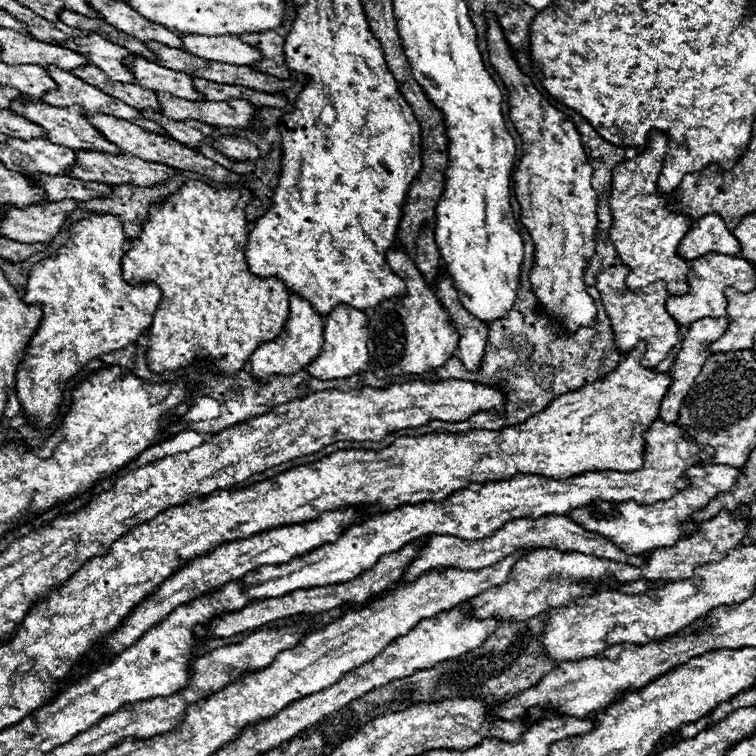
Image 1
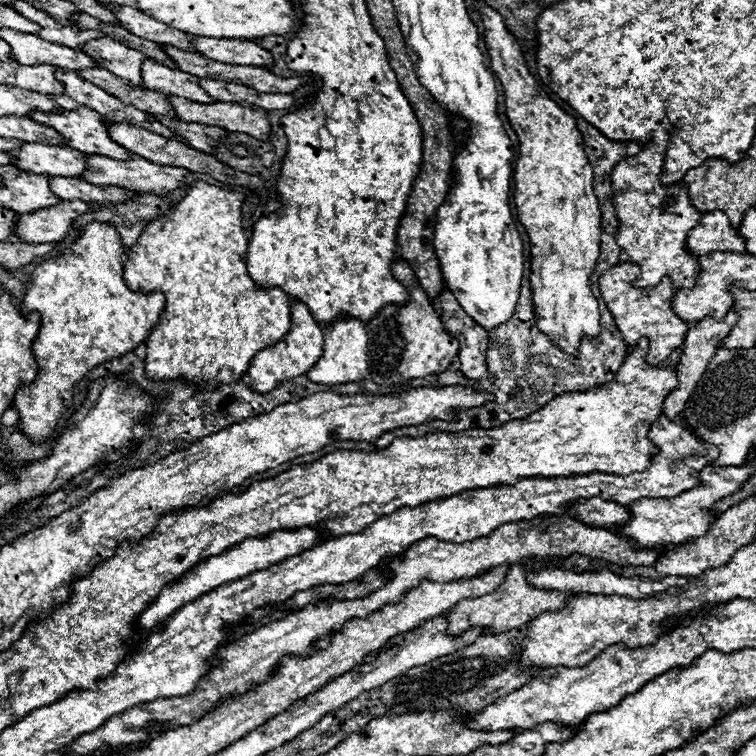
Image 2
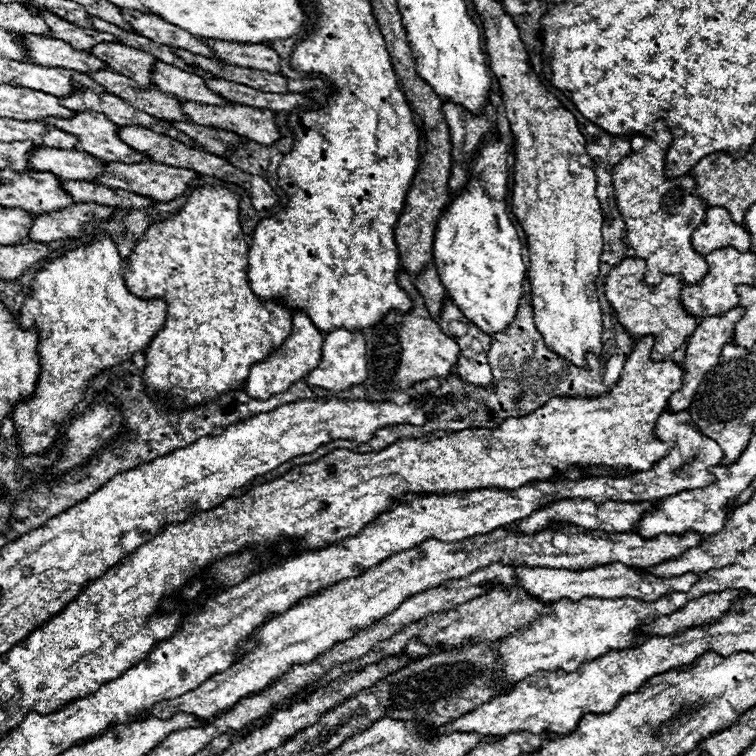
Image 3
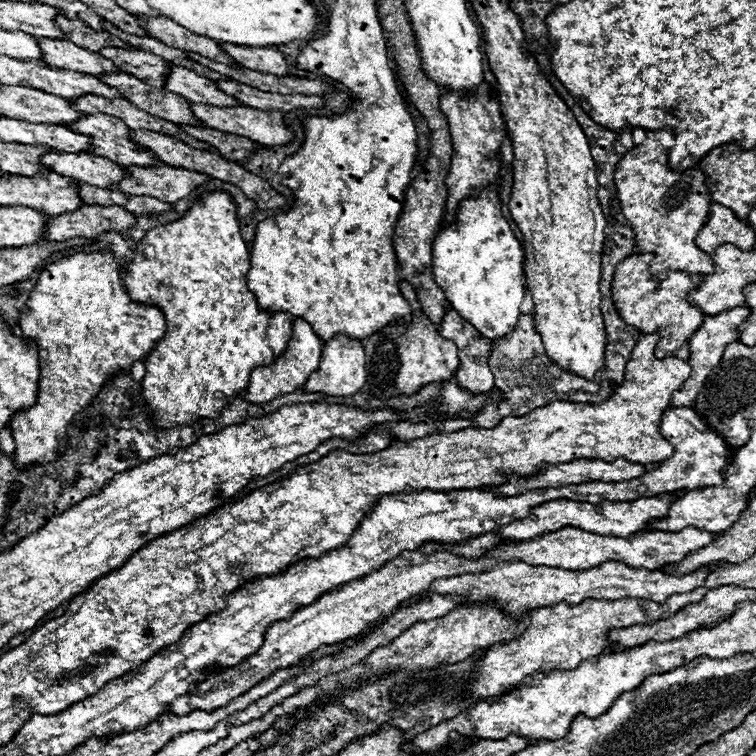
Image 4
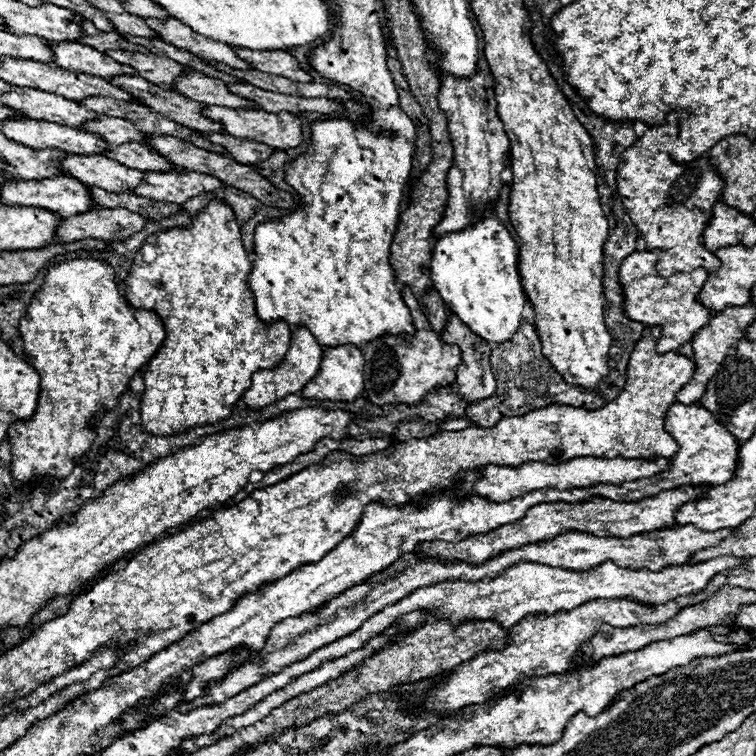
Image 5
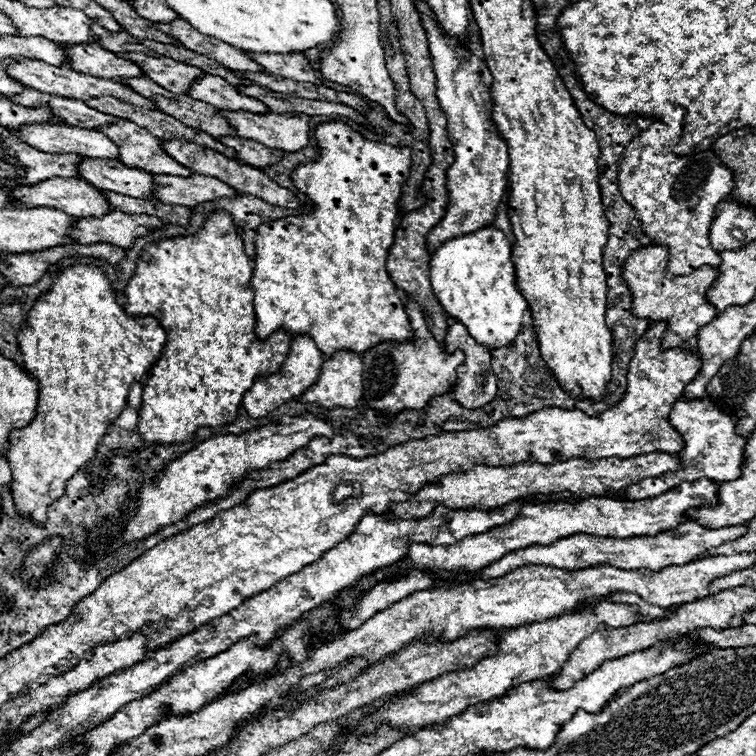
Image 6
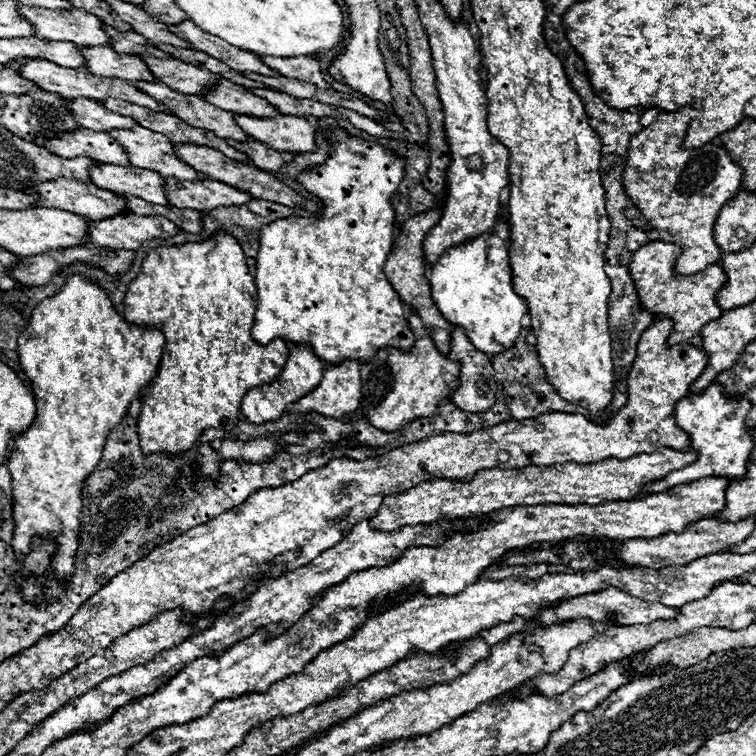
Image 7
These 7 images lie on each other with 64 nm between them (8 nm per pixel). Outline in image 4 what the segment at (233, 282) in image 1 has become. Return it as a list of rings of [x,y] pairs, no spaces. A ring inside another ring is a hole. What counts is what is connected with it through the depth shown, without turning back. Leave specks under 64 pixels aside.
[[[214,190],[214,192],[198,196],[198,200],[190,204],[190,208],[186,210],[186,214],[180,220],[168,222],[164,226],[156,226],[152,230],[148,230],[146,236],[138,242],[138,248],[134,250],[134,256],[132,256],[132,260],[128,264],[128,270],[124,274],[124,288],[126,288],[126,292],[130,294],[132,300],[148,304],[148,306],[158,306],[158,308],[164,310],[164,316],[166,316],[164,338],[160,338],[160,342],[146,356],[146,374],[144,374],[144,380],[142,380],[142,394],[144,394],[144,400],[148,400],[148,408],[152,408],[152,412],[156,412],[156,426],[158,428],[172,428],[176,424],[188,424],[188,420],[198,420],[200,416],[218,416],[220,408],[232,396],[236,396],[236,392],[242,392],[248,386],[252,368],[268,366],[268,364],[272,364],[272,360],[276,360],[280,356],[280,352],[284,352],[284,348],[286,348],[286,344],[292,336],[292,316],[286,314],[286,312],[270,314],[268,310],[260,310],[256,296],[248,290],[248,284],[246,284],[248,270],[250,270],[248,246],[246,246],[246,242],[240,234],[240,226],[238,226],[238,218],[236,218],[236,204],[228,192]]]

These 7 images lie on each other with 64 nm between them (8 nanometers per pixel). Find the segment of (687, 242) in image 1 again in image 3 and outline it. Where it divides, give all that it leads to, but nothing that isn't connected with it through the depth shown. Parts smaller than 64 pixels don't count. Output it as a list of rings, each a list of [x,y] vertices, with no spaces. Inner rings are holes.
[[[708,208],[704,224],[692,232],[692,248],[706,256],[708,252],[726,246],[732,246],[738,252],[748,252],[750,236],[740,224],[732,224],[732,218],[724,208]]]

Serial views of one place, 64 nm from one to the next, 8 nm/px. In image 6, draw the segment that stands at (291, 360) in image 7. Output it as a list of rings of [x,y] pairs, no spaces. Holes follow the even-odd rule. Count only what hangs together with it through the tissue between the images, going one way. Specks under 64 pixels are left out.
[[[292,336],[290,354],[286,356],[282,368],[276,374],[258,376],[256,382],[252,384],[252,388],[244,394],[242,406],[246,408],[246,412],[252,418],[262,418],[262,416],[270,414],[280,404],[286,404],[288,400],[300,396],[306,388],[310,388],[314,384],[314,380],[320,376],[322,362],[324,362],[324,356],[322,356],[322,352],[318,350],[318,346],[316,346],[316,342],[312,338],[308,338],[308,336]]]

